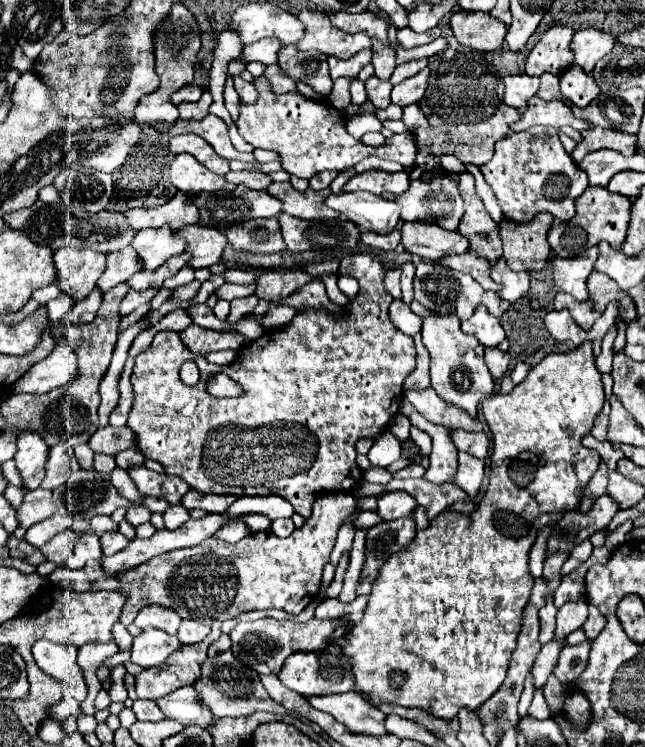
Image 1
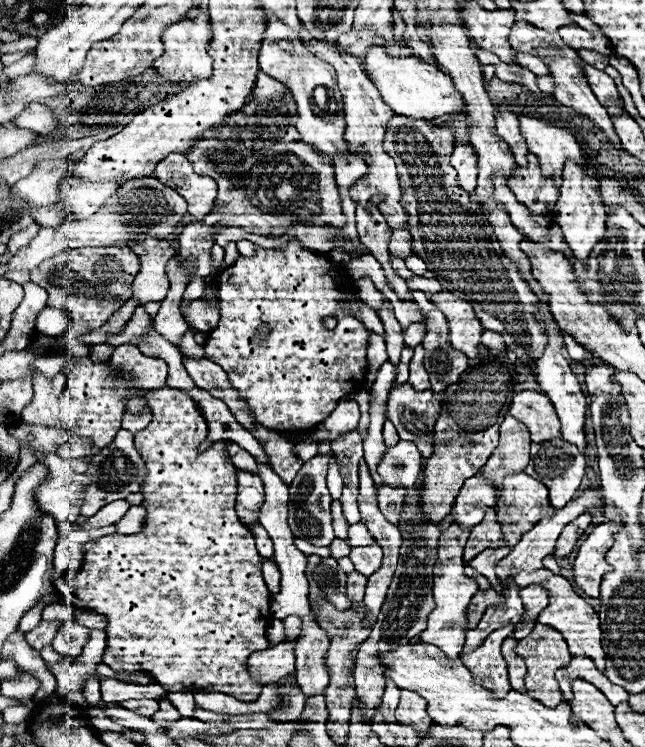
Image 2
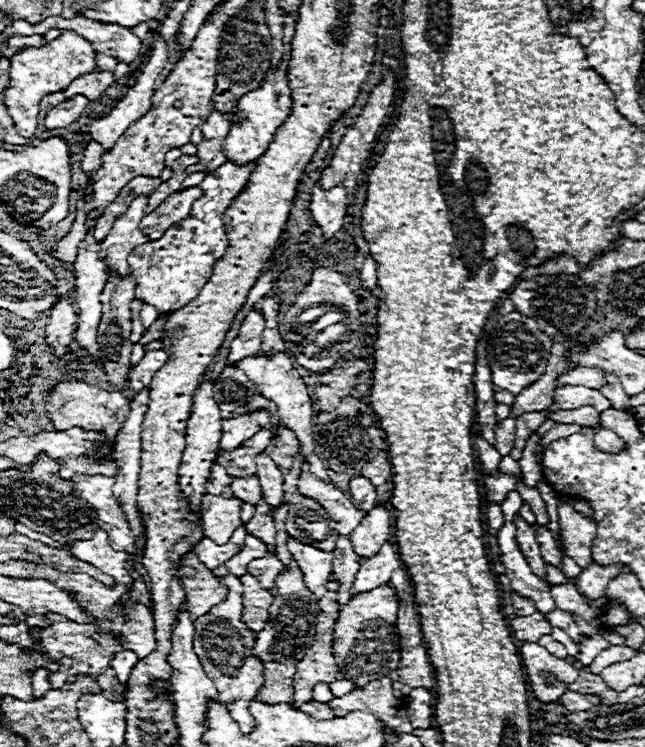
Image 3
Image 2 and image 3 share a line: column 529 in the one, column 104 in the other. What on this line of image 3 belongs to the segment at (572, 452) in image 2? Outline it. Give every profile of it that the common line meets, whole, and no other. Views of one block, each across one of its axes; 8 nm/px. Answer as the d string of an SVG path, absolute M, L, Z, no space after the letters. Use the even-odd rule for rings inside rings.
M66 458L66 460L62 460L60 474L64 478L70 478L72 474L106 474L106 476L114 476L114 460L108 460L106 464L98 464L94 460L86 460L86 458Z

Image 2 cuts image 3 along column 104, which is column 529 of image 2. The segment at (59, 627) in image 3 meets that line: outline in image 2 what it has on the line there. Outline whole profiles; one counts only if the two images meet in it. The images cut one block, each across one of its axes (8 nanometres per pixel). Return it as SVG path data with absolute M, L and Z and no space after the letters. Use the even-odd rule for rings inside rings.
M536 622L532 634L518 642L516 652L518 652L518 656L522 656L526 660L526 666L528 666L528 674L526 674L528 696L538 700L538 702L542 702L542 704L546 704L546 706L562 704L564 698L562 698L562 692L558 688L558 682L554 680L554 674L556 674L556 670L568 666L570 660L572 660L564 636L556 628L550 628L550 626L544 626L544 624Z

